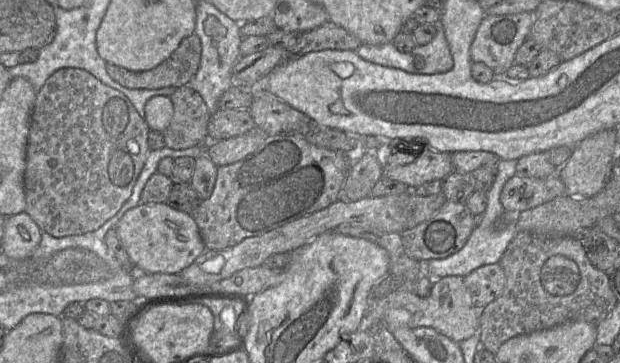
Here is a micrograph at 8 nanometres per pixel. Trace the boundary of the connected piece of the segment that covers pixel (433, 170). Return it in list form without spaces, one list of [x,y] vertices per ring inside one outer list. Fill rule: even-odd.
[[[427,149],[407,165],[385,165],[383,177],[404,183],[409,190],[431,180],[443,180],[454,171],[452,155]]]

